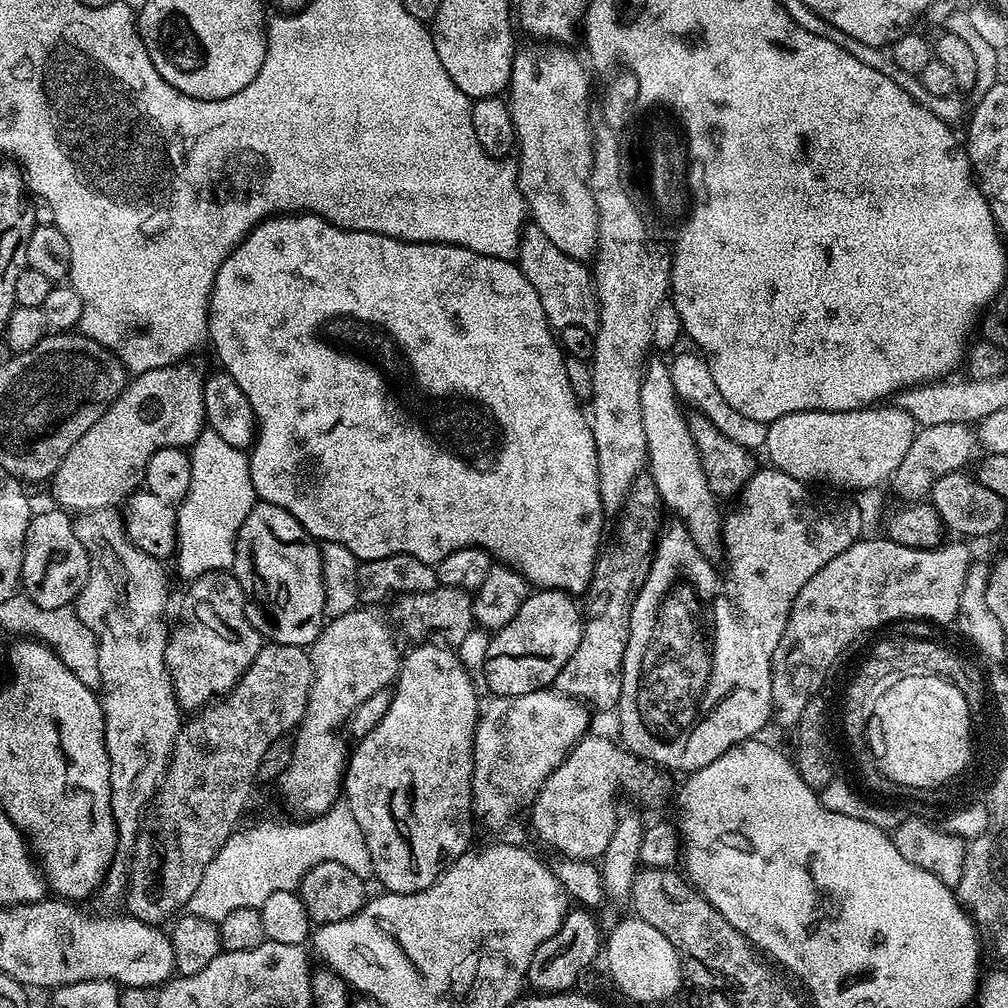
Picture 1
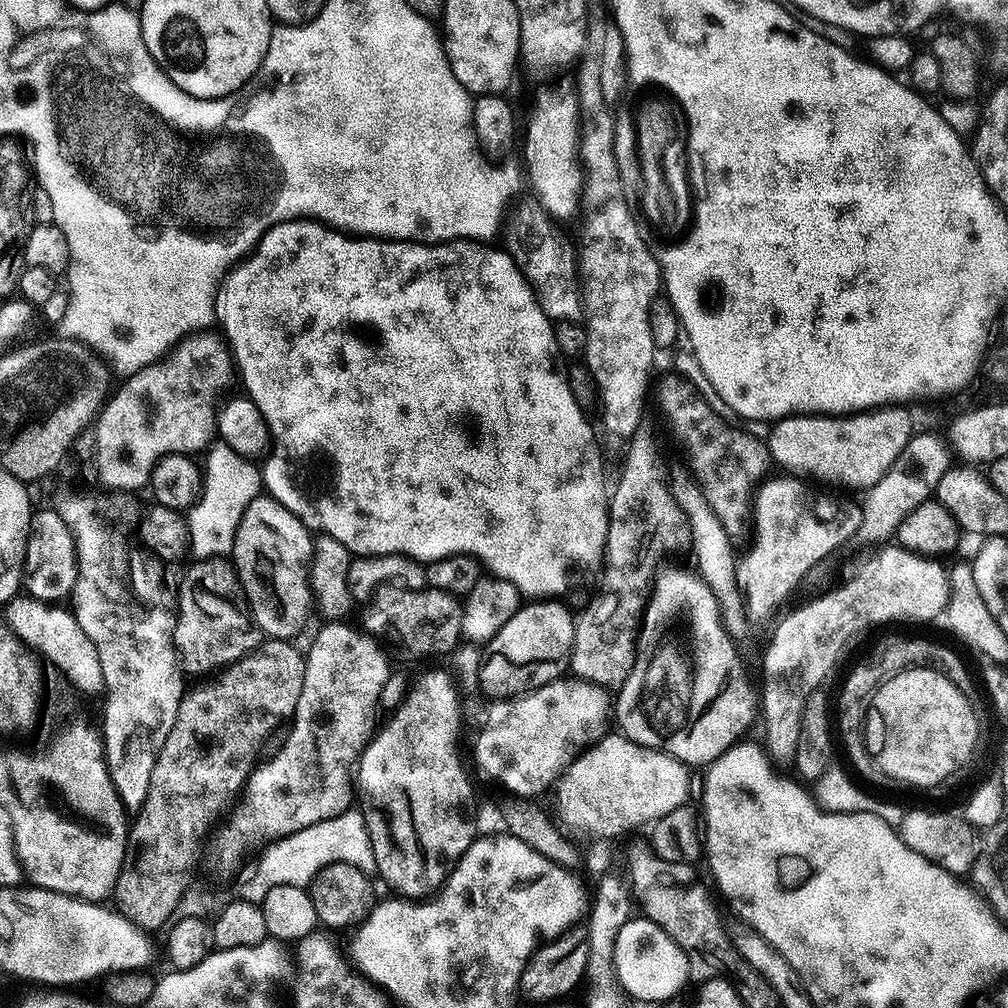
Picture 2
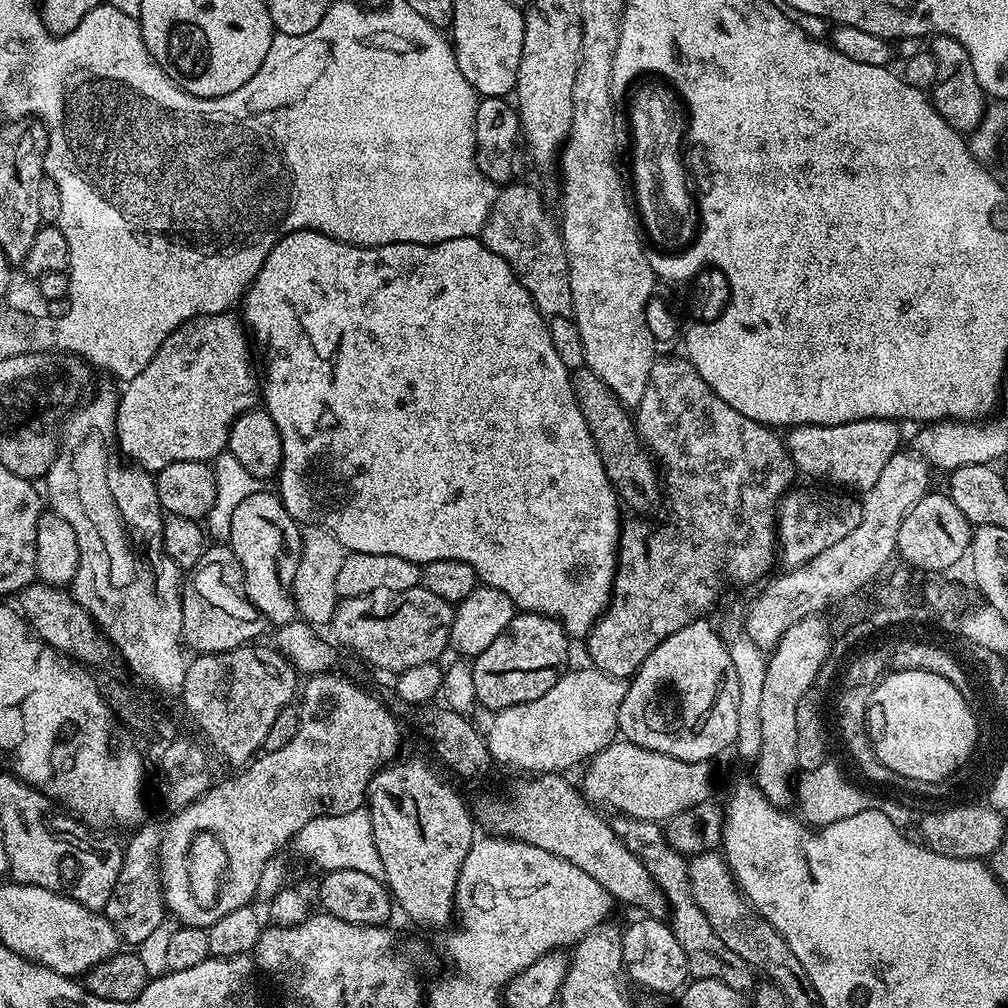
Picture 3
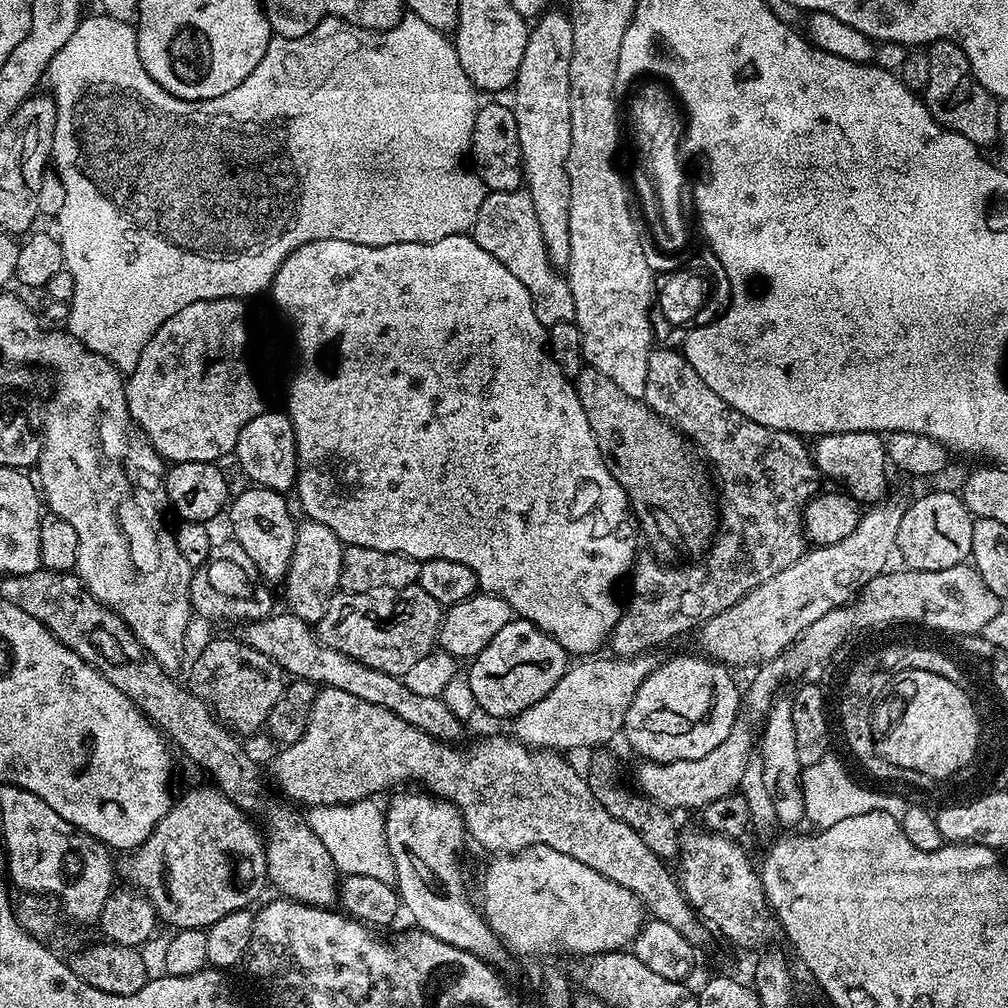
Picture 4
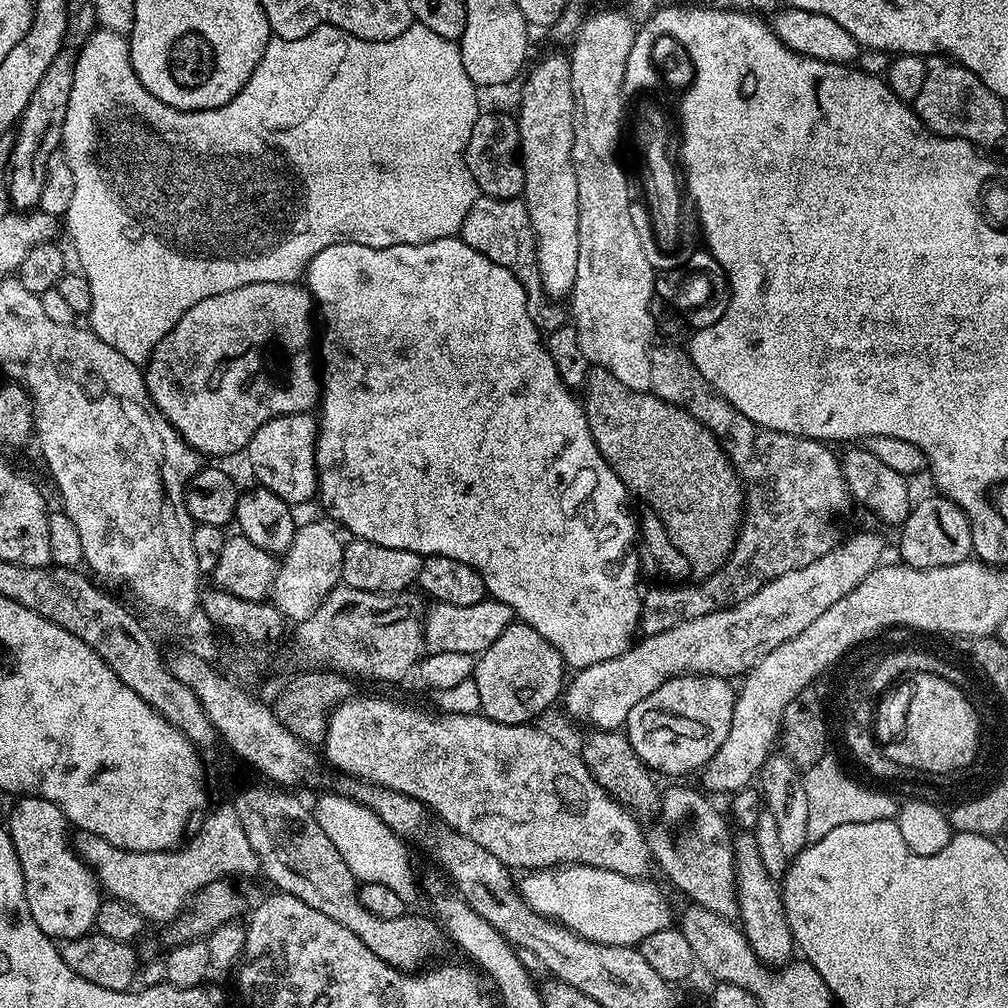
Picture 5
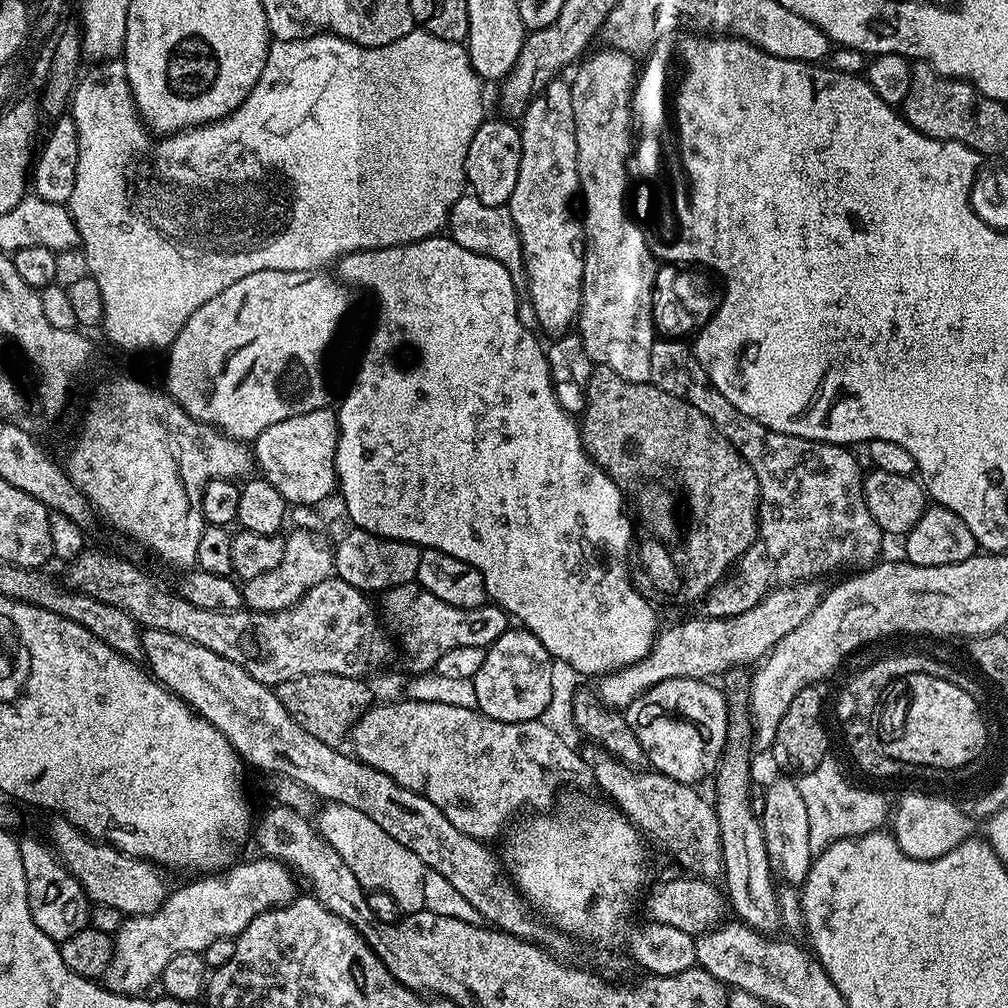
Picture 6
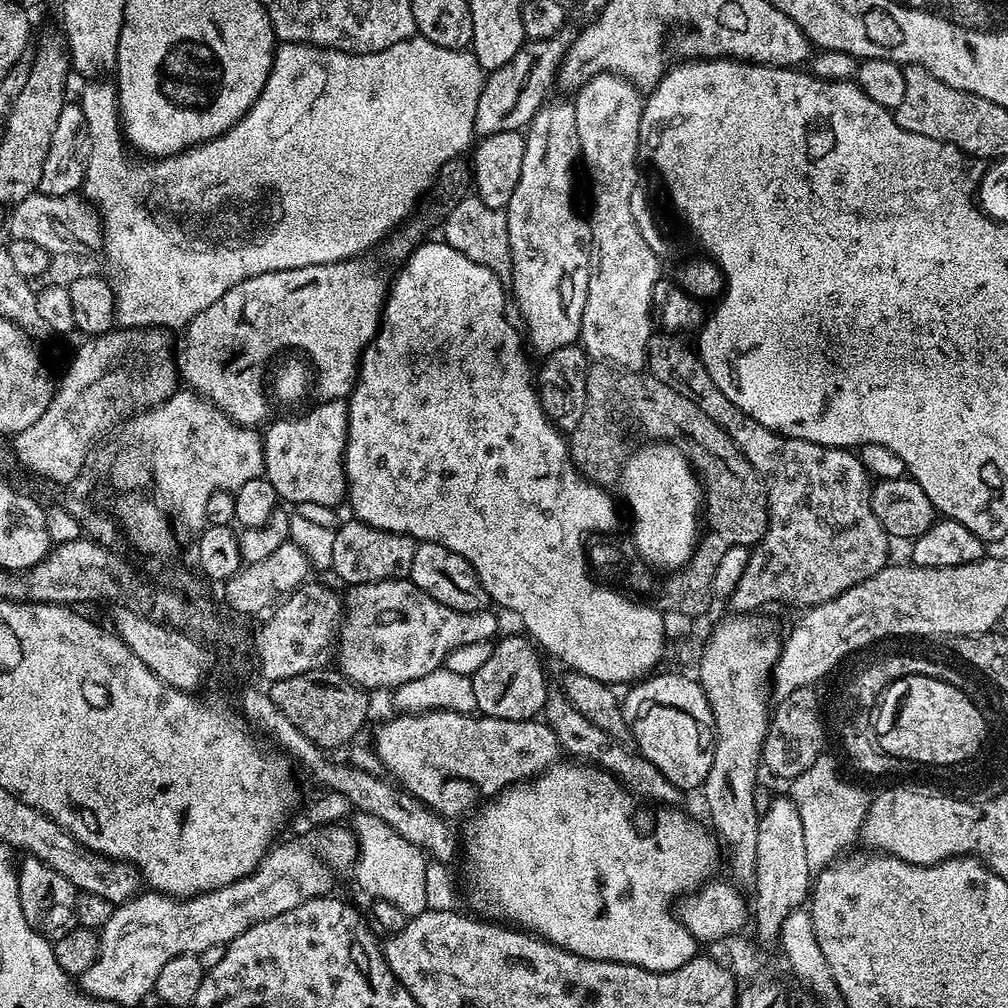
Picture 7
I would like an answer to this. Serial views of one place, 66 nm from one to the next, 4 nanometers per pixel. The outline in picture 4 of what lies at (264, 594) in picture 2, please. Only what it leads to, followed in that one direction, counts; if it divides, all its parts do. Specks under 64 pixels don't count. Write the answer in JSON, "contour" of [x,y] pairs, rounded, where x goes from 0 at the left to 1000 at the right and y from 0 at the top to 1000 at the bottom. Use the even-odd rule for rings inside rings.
{"contour":[[[246,482],[243,488],[238,488],[229,493],[228,503],[224,513],[230,519],[229,531],[248,550],[255,568],[266,575],[281,576],[286,570],[286,563],[290,557],[290,547],[294,537],[294,520],[290,516],[290,508],[279,489],[260,484]]]}

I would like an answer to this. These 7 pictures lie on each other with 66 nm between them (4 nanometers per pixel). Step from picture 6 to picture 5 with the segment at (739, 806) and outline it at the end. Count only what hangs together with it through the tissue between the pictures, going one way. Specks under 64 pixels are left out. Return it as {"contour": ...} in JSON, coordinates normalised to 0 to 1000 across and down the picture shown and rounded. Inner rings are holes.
{"contour":[[[742,823],[734,826],[729,830],[726,838],[730,852],[730,899],[733,916],[755,952],[759,954],[781,953],[787,947],[785,944],[788,944],[788,934],[784,919],[780,915],[778,892],[774,890],[774,881],[771,874],[764,871],[756,857],[747,826]]]}

